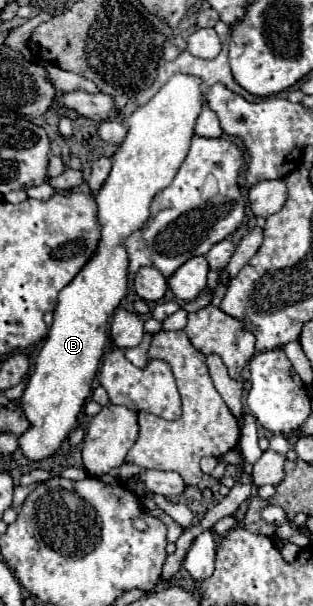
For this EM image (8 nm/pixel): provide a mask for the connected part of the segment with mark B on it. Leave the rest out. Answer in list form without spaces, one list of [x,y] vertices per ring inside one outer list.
[[[177,74],[147,104],[139,106],[127,118],[129,132],[113,154],[113,168],[111,168],[105,184],[93,194],[95,202],[97,202],[97,222],[101,226],[101,238],[99,238],[97,250],[87,260],[87,264],[81,268],[81,272],[59,292],[53,326],[51,326],[49,336],[37,356],[35,370],[27,382],[27,388],[21,396],[21,408],[27,416],[27,420],[31,422],[31,428],[19,436],[19,446],[29,460],[43,460],[59,450],[61,442],[67,438],[71,428],[77,424],[77,416],[81,412],[81,406],[85,404],[85,398],[91,394],[91,382],[95,378],[99,360],[101,360],[105,344],[107,344],[109,314],[113,314],[113,310],[119,306],[119,302],[127,294],[129,254],[125,250],[125,240],[133,232],[137,232],[145,226],[145,220],[149,220],[149,204],[151,204],[153,196],[173,182],[181,162],[185,160],[185,156],[189,152],[195,120],[201,112],[199,84],[201,84],[201,80],[195,76]]]

